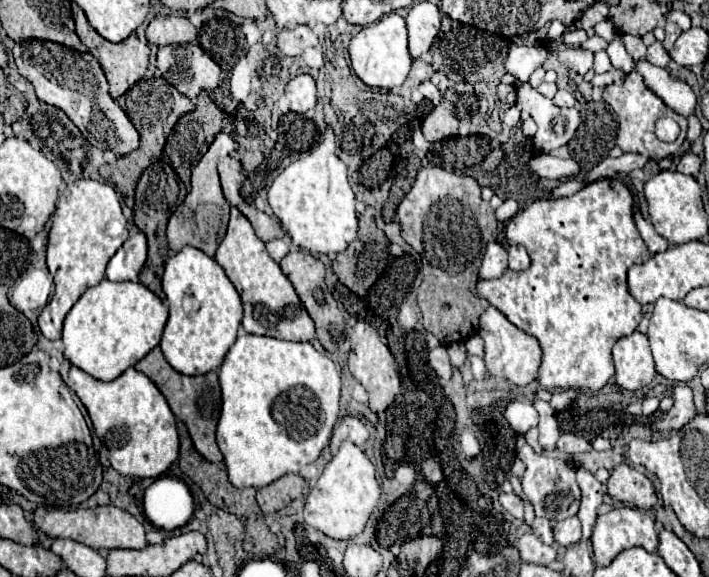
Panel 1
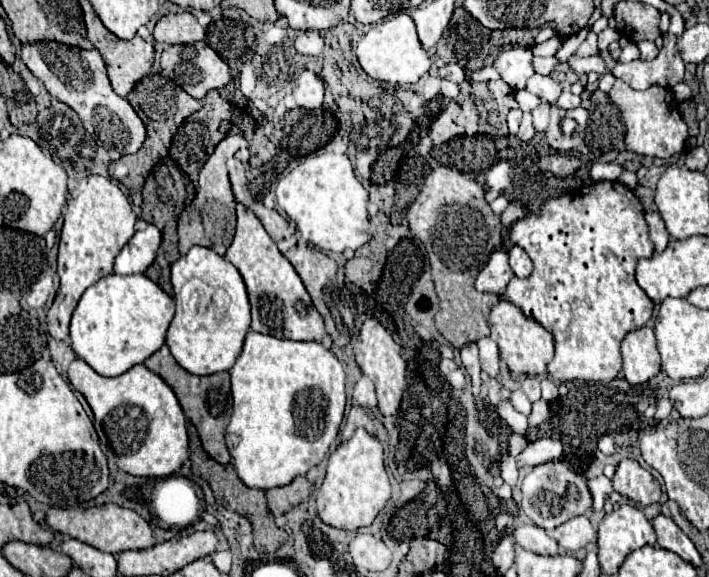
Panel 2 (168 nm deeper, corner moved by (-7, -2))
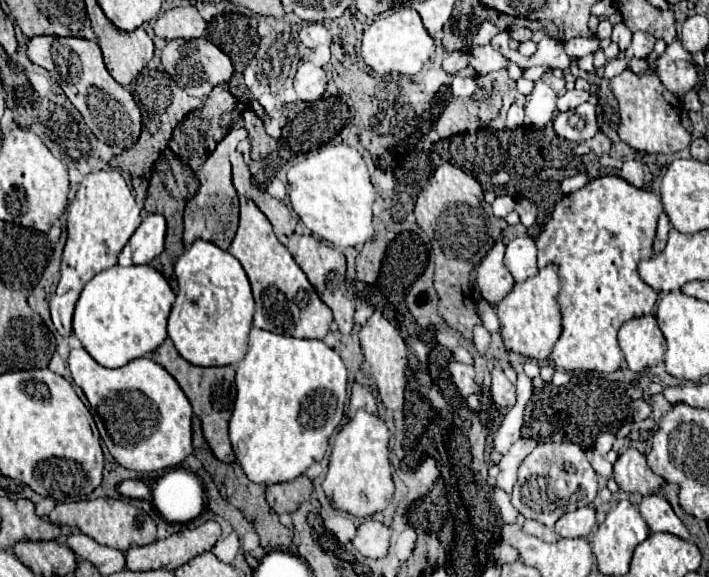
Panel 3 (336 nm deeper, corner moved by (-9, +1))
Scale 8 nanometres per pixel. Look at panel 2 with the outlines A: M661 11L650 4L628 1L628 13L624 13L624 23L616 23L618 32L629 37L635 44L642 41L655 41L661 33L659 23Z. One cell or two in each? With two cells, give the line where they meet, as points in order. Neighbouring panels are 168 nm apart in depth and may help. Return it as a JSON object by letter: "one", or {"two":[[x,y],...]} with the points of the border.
{"A":"one"}

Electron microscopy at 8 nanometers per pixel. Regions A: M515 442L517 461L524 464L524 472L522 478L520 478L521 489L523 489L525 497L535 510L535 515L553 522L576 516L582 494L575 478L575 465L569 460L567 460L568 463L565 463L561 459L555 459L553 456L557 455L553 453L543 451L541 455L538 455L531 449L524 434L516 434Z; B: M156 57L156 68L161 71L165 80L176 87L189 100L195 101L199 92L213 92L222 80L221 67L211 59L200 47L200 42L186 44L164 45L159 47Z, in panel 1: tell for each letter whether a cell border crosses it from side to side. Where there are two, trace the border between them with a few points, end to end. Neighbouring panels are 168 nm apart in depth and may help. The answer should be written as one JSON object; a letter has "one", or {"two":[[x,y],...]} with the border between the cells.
{"A":"one","B":"one"}

